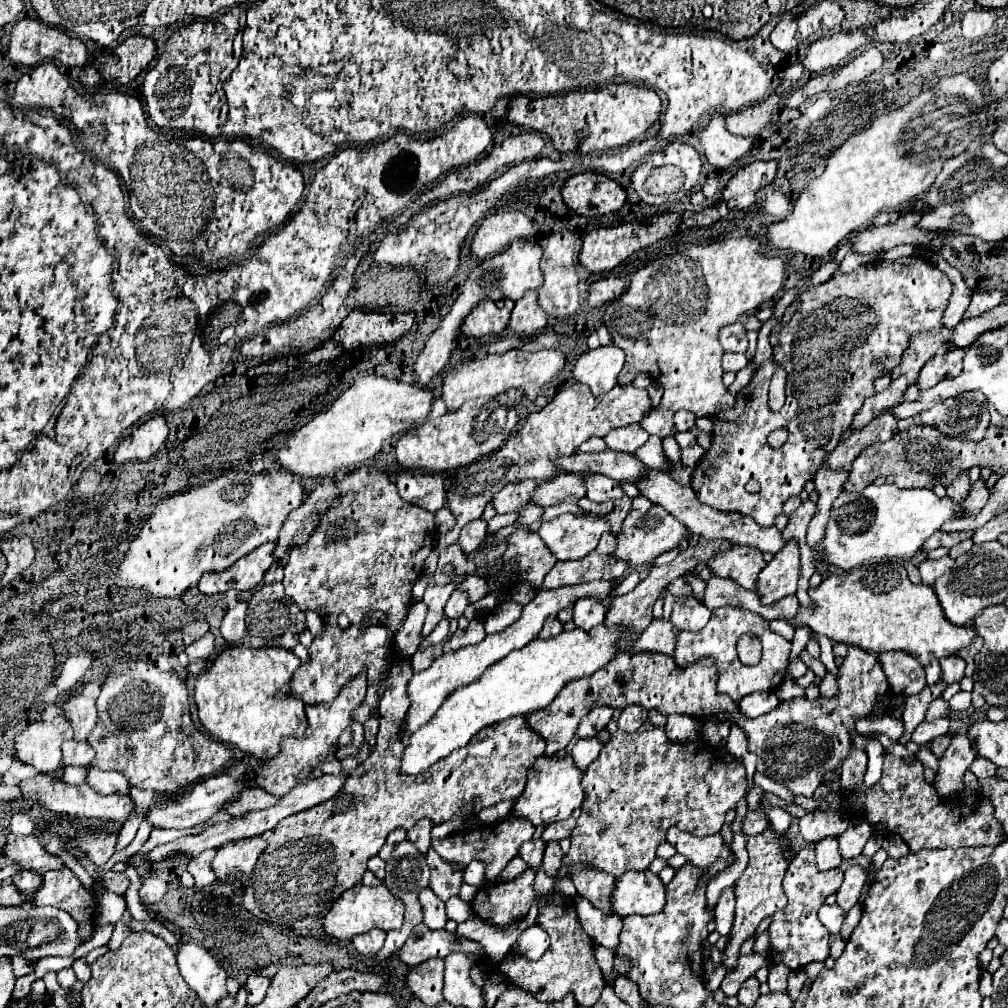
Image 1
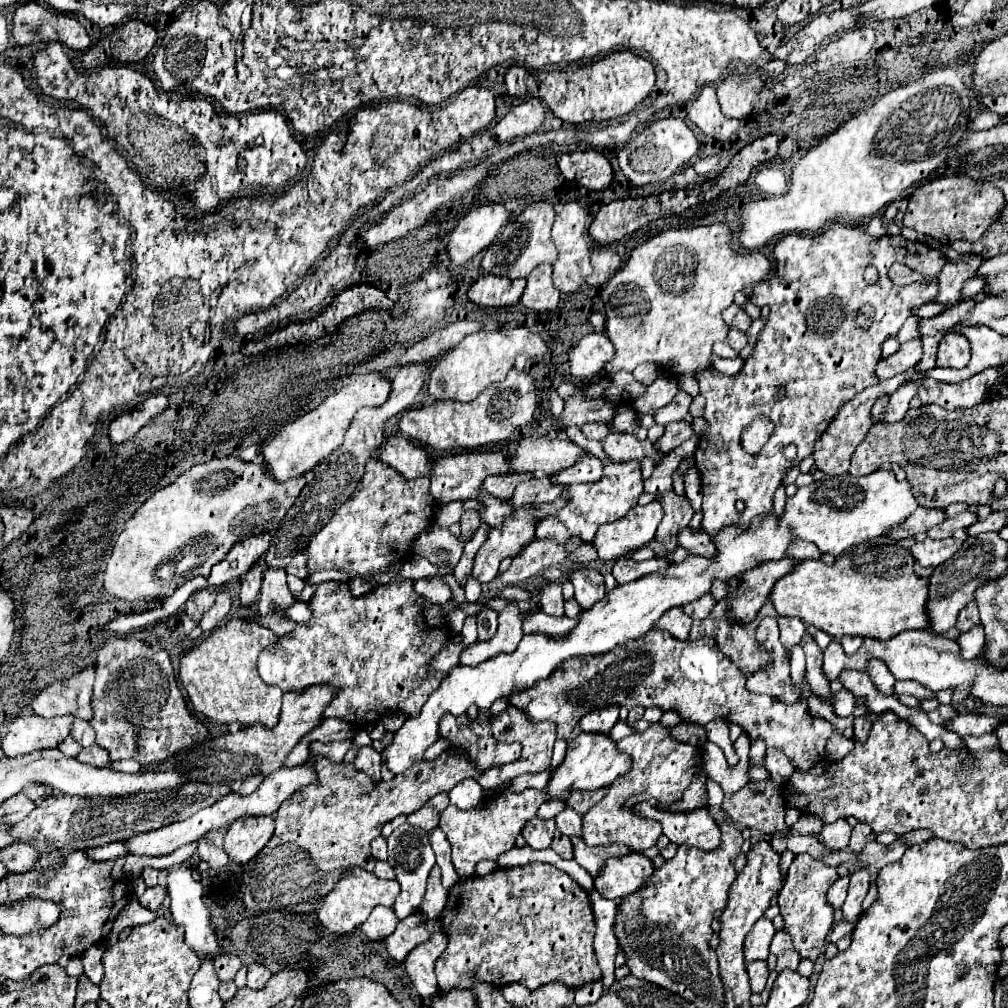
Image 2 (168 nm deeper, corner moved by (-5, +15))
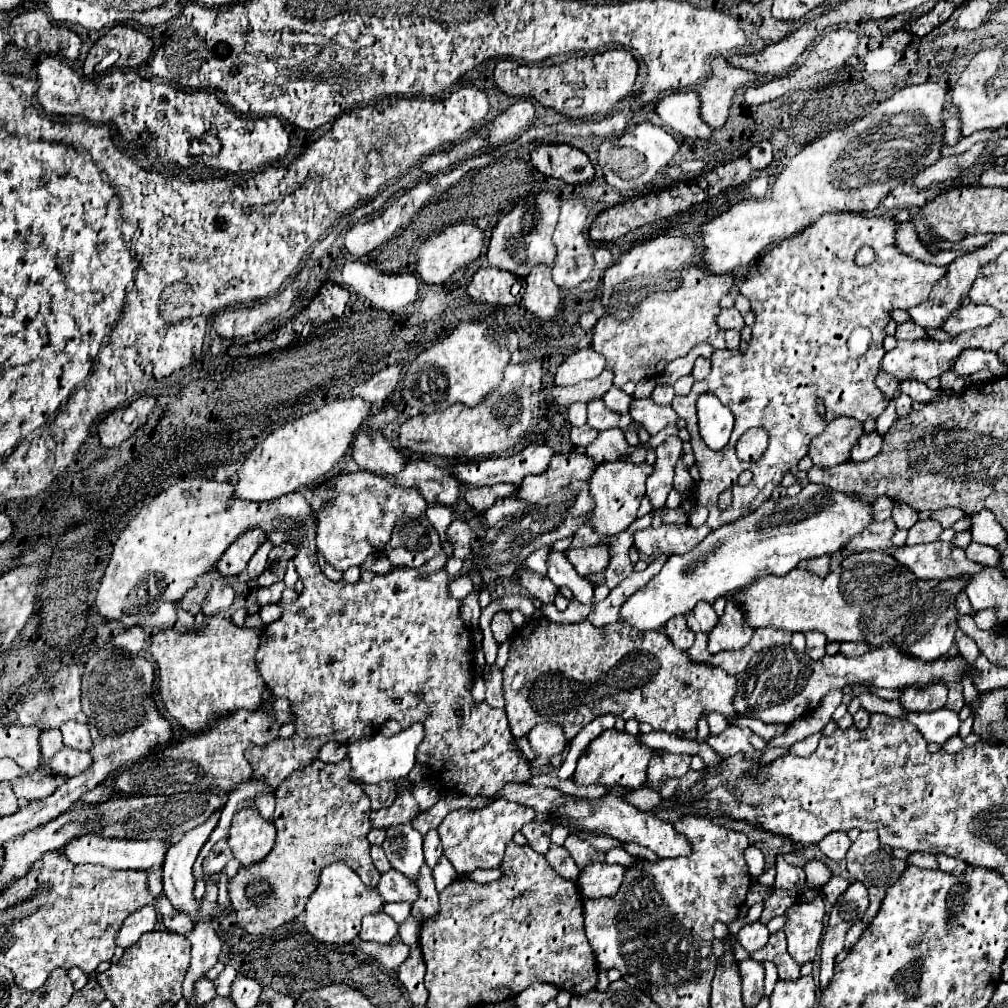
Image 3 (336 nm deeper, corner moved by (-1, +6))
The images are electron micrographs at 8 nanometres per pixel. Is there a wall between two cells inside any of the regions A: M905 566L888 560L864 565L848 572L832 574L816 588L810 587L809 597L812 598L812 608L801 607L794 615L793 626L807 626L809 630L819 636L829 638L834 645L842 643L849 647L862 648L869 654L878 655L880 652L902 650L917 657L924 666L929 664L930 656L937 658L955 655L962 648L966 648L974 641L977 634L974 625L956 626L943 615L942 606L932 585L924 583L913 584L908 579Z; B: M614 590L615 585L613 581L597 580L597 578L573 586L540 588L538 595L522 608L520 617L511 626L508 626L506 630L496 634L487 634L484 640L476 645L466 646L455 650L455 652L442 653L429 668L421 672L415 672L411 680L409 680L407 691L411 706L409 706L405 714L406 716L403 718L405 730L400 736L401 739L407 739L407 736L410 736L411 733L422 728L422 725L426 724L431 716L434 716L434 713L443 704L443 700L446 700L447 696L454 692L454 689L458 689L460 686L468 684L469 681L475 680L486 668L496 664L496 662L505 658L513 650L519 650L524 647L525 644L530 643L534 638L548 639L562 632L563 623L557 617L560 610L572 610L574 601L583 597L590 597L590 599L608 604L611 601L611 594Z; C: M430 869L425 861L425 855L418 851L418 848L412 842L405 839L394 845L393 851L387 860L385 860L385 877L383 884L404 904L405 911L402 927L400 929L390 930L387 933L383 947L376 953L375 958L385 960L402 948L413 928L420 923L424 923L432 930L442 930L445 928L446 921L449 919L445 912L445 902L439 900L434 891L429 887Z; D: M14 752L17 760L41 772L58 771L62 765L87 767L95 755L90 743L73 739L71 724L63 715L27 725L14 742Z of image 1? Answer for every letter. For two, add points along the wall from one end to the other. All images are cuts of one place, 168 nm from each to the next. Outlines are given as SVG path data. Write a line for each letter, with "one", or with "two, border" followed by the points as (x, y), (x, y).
A: one
B: two, border (556, 616), (551, 615), (543, 623), (537, 633), (537, 637)
C: two, border (428, 887), (425, 886), (417, 895), (418, 903), (421, 906), (423, 922)
D: two, border (72, 739), (66, 739), (60, 746), (63, 764)

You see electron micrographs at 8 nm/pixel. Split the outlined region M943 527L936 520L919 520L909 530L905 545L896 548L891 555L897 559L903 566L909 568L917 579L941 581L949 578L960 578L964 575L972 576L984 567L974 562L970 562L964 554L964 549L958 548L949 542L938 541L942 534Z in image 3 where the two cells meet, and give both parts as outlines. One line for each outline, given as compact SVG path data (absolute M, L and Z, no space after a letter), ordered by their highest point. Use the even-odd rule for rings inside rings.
M919 520L909 530L904 546L918 546L938 541L943 527L936 520Z
M930 542L918 546L901 546L891 554L903 566L909 568L917 579L941 581L949 578L972 576L984 567L970 562L964 549L949 542Z

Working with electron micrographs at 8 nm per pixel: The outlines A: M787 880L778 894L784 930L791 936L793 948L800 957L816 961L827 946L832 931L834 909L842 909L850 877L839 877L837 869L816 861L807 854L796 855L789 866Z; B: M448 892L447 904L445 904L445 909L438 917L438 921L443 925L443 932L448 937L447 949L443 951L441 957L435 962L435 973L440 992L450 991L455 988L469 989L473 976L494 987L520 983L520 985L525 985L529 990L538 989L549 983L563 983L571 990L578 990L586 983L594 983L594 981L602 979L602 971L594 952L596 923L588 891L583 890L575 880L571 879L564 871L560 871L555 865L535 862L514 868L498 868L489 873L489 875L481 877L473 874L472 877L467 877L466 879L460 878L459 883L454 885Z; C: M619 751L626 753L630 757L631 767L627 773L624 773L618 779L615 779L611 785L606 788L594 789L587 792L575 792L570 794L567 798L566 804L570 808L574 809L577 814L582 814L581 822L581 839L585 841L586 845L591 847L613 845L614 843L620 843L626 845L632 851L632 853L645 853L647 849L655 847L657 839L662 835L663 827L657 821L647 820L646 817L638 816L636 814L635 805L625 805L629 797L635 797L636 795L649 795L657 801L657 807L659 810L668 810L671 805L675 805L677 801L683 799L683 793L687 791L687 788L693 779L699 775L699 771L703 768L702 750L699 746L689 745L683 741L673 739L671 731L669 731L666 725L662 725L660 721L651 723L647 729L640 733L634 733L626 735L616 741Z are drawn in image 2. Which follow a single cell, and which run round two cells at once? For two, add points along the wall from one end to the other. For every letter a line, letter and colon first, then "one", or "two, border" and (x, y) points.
A: two, border (839, 877), (826, 890), (825, 898), (833, 909)
B: one
C: two, border (606, 788), (606, 793), (582, 814)

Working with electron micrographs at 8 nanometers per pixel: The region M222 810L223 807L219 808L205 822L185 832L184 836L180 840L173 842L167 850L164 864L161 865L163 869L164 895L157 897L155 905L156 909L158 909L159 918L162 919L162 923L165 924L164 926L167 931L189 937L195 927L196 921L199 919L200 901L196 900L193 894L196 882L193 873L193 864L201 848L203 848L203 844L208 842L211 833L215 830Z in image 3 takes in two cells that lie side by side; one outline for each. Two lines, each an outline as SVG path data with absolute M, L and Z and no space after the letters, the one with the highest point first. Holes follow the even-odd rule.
M223 807L219 808L219 810L215 811L205 822L199 824L199 826L195 826L195 828L191 828L188 832L185 832L180 840L173 842L167 850L164 864L161 865L163 869L163 889L165 897L168 899L168 902L173 905L174 909L179 910L179 913L187 915L194 921L198 921L199 919L200 901L196 900L193 894L196 882L193 873L193 864L201 848L203 848L203 844L208 842L211 833L215 830L222 810Z
M165 895L157 897L156 909L158 909L159 918L162 919L162 923L165 924L167 931L175 932L176 934L189 937L192 933L196 921L188 917L183 913L179 913L179 910L174 909L173 905L168 902Z

